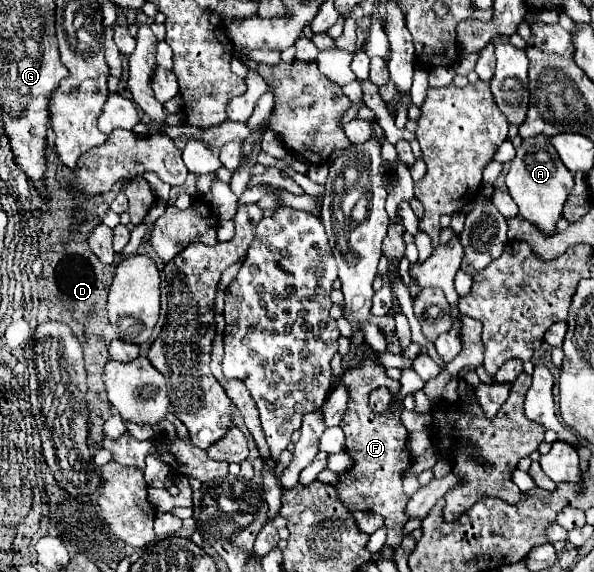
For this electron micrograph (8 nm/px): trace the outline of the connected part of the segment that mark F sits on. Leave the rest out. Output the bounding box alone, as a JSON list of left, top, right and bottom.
[336,344,410,548]

